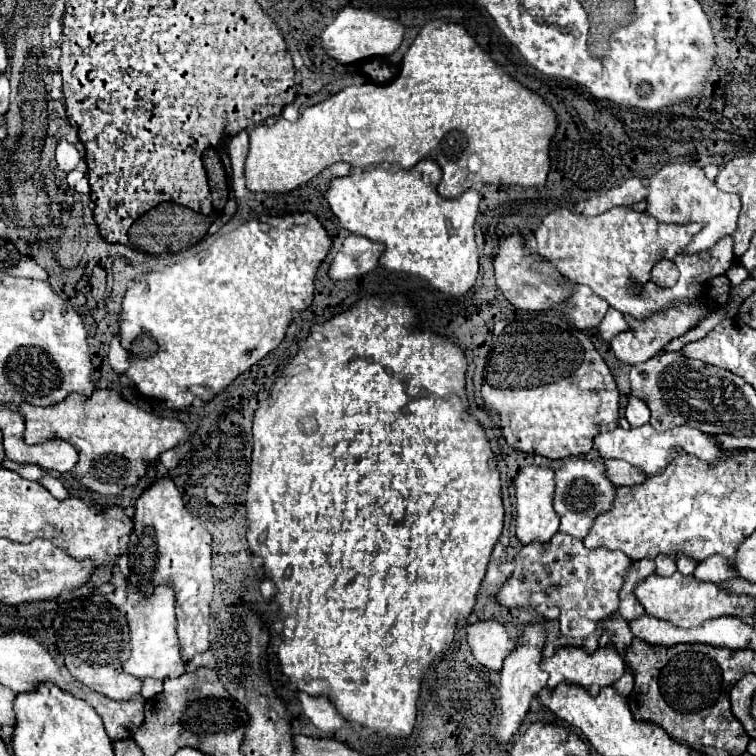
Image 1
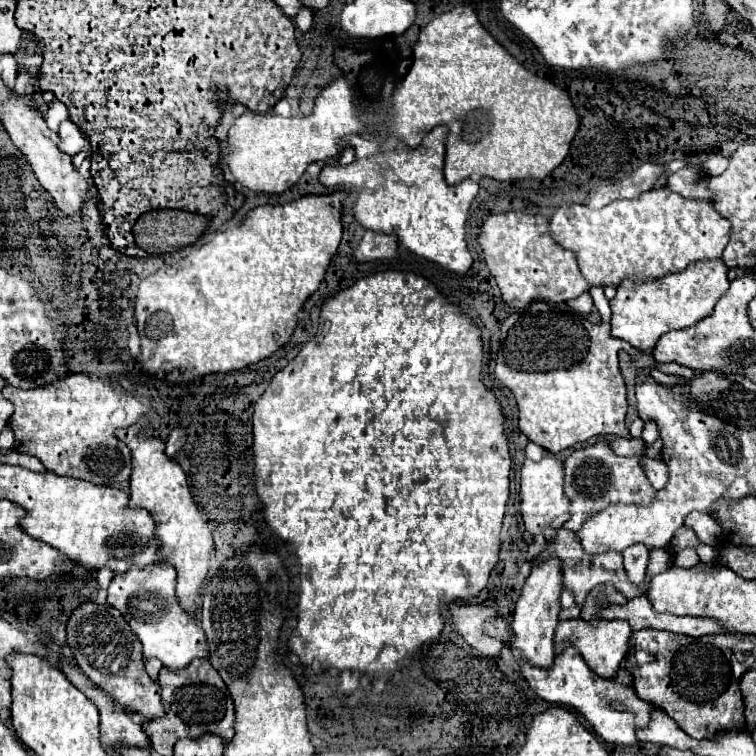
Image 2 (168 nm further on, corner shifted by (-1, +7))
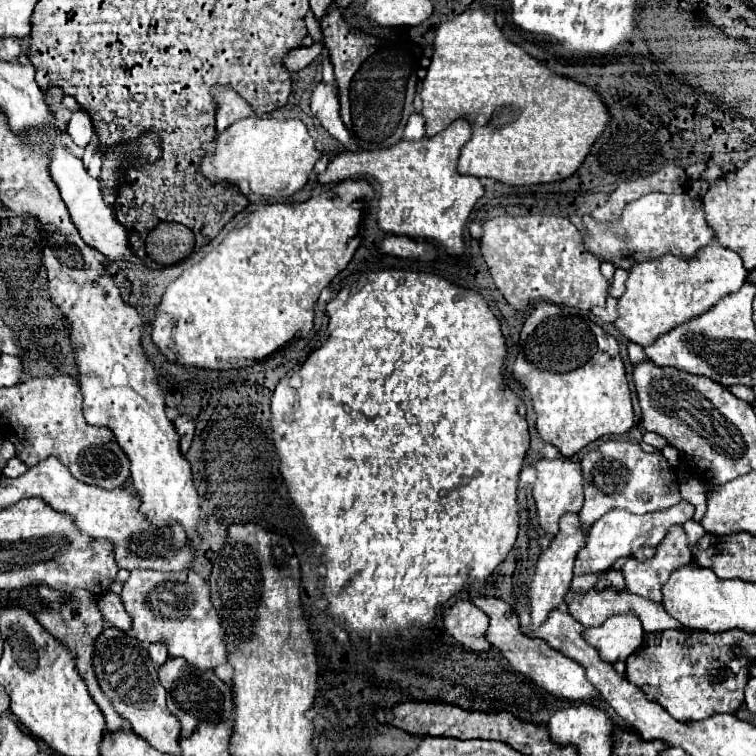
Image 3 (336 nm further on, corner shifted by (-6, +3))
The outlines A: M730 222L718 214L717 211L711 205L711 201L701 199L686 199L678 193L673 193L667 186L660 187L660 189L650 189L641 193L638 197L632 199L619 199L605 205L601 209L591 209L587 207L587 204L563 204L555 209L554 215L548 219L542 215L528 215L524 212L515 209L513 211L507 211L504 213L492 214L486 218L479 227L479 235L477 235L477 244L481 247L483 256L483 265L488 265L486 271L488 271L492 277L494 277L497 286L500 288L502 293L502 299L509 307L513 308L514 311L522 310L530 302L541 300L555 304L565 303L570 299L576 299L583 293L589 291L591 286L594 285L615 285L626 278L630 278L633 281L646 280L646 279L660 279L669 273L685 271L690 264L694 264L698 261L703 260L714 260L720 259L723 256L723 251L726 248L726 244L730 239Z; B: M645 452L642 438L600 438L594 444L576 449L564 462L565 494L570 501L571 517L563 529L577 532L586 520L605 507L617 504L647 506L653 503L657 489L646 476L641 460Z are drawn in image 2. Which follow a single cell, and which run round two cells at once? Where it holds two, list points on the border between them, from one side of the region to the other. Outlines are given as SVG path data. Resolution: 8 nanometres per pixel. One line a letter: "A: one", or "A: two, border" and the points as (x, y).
A: two, border (549, 219), (549, 234), (574, 253), (580, 272), (591, 285)
B: two, border (610, 439), (609, 445), (621, 456), (642, 456)

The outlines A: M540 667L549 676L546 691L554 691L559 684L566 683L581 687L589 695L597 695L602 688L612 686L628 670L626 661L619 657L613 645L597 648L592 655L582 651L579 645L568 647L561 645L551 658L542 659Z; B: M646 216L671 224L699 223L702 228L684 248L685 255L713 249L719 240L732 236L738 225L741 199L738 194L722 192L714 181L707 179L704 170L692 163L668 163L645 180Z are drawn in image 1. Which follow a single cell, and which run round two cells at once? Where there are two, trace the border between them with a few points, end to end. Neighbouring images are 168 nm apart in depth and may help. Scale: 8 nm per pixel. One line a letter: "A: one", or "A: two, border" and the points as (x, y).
A: one
B: one

